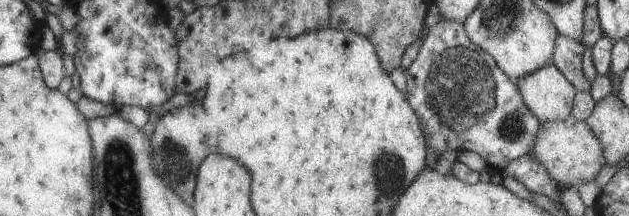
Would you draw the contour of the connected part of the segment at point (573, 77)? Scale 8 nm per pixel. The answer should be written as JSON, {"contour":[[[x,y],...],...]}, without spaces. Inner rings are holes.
{"contour":[[[558,34],[552,53],[552,63],[575,86],[577,92],[589,92],[591,84],[581,70],[581,54],[584,48],[582,43]]]}

